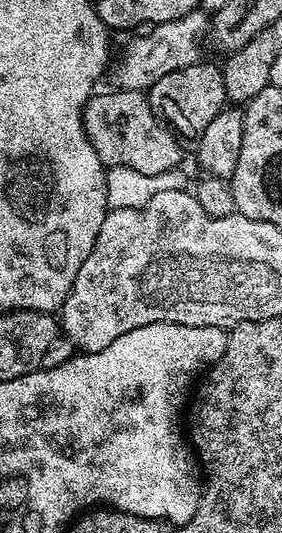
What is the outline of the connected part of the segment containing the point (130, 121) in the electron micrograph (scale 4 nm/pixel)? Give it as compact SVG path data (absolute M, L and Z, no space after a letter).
M112 88L109 94L93 93L84 105L84 131L105 167L121 166L145 173L167 175L180 162L181 139L162 121L148 103L147 93Z

